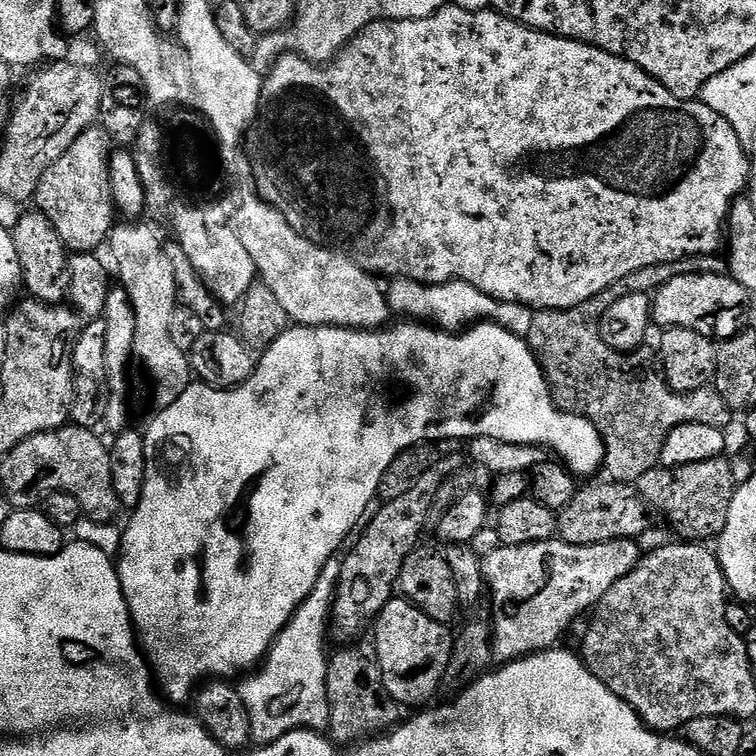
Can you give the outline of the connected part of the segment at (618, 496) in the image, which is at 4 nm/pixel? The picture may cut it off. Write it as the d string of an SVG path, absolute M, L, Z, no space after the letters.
M607 482L581 487L561 512L555 513L555 535L567 544L590 546L611 540L636 540L648 528L650 509L631 484Z

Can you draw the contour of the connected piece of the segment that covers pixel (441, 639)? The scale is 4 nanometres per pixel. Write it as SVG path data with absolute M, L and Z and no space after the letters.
M403 598L388 601L388 605L374 621L375 628L374 643L378 666L382 670L384 691L392 695L401 706L427 705L427 700L440 691L446 666L450 663L453 633L448 633L441 621L430 618L421 608Z

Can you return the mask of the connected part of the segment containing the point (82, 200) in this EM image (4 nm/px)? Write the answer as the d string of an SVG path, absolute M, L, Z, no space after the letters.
M100 126L87 128L42 174L34 197L35 207L54 226L69 253L90 254L109 243L109 236L117 223L118 209L112 198L112 179L108 173L110 137Z

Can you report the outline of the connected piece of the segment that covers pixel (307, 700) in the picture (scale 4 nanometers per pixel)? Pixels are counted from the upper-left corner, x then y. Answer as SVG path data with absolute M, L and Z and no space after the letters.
M339 563L327 564L314 590L278 634L268 655L247 677L249 680L239 685L238 691L246 706L246 714L250 714L252 740L257 745L273 744L291 732L328 728L330 706L326 694L326 674L329 657L324 656L324 635L327 637L330 632L332 598L336 595L338 581Z

